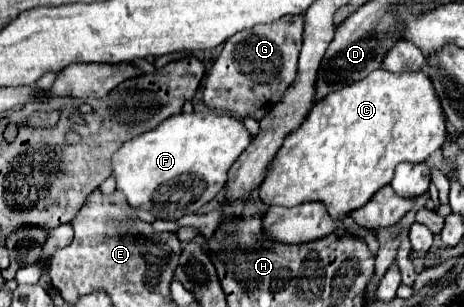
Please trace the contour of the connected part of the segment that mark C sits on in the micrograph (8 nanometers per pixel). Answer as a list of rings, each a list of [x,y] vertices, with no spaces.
[[[388,70],[370,72],[370,76],[338,90],[314,104],[306,122],[286,136],[282,148],[272,160],[270,172],[260,184],[258,196],[266,206],[296,206],[304,202],[322,202],[334,220],[362,208],[382,186],[390,184],[398,162],[426,162],[446,140],[444,112],[438,96],[424,72],[392,74]]]

